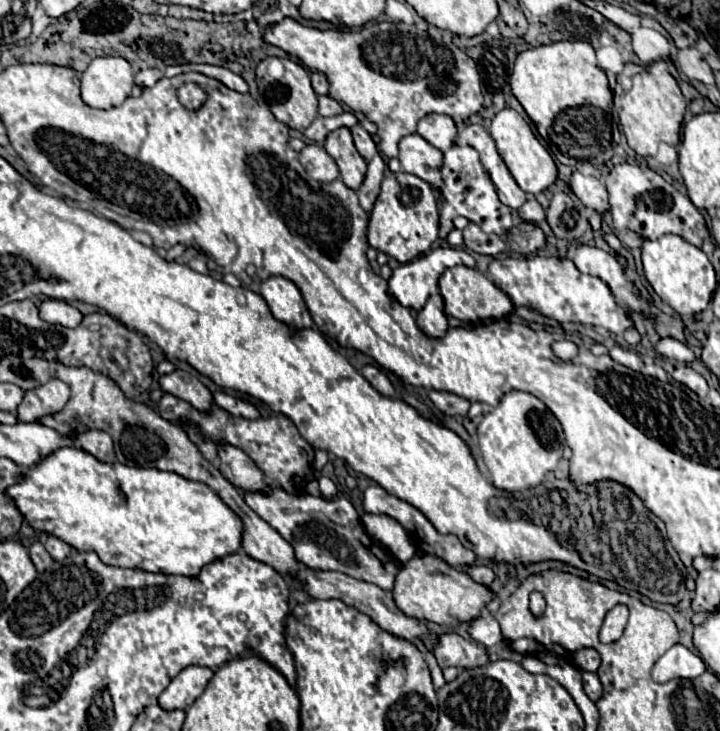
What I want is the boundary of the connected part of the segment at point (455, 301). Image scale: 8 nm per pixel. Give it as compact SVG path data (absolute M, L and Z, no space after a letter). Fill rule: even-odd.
M466 265L446 269L440 277L440 291L444 297L444 311L464 323L480 323L484 319L502 319L514 311L514 305L506 293L502 293L486 275Z

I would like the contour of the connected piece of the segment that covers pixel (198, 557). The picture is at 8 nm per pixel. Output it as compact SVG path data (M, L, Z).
M62 447L42 459L32 471L26 471L24 481L12 485L8 493L34 529L56 535L78 551L94 551L106 565L198 577L204 565L234 555L242 547L242 519L206 483L190 481L170 471L128 467L118 461L100 463L76 447Z

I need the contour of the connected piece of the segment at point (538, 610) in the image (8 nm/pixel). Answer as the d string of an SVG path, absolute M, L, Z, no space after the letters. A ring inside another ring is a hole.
M533 592L530 595L529 600L530 600L529 607L532 613L535 616L540 616L546 607L546 601L543 595L539 592Z

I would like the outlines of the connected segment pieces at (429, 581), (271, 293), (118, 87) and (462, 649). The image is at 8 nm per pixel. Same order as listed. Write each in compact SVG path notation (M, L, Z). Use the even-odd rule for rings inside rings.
M424 555L414 557L414 561L402 565L392 597L408 617L434 621L446 627L458 627L460 623L472 623L474 619L478 619L486 605L496 597L496 593L486 585L474 583L466 573L458 573L458 569L450 567L440 557Z
M270 277L260 285L260 295L266 299L272 315L292 329L310 329L314 321L298 287L286 277Z
M96 57L80 77L82 99L94 109L120 105L132 91L132 67L122 57Z
M446 633L446 635L438 637L434 655L442 669L446 669L446 667L468 669L468 667L478 667L478 665L488 663L486 649L482 645L476 645L476 643L460 637L458 633Z

